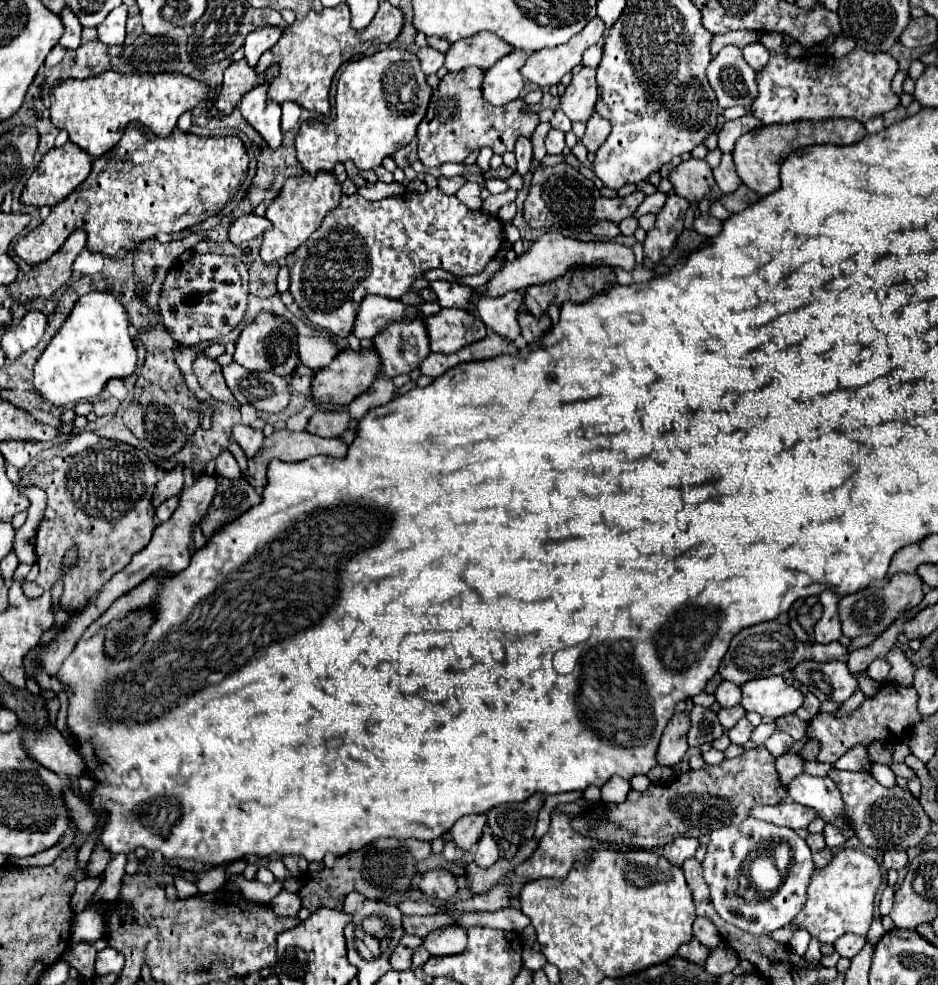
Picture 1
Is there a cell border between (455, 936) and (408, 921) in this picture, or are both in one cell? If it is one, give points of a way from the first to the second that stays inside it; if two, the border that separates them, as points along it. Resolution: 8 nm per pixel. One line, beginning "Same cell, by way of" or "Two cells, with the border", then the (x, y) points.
Two cells, with the border (423, 939), (425, 939), (431, 932), (434, 932), (435, 930), (443, 929), (444, 927), (448, 928), (449, 926), (458, 925)

